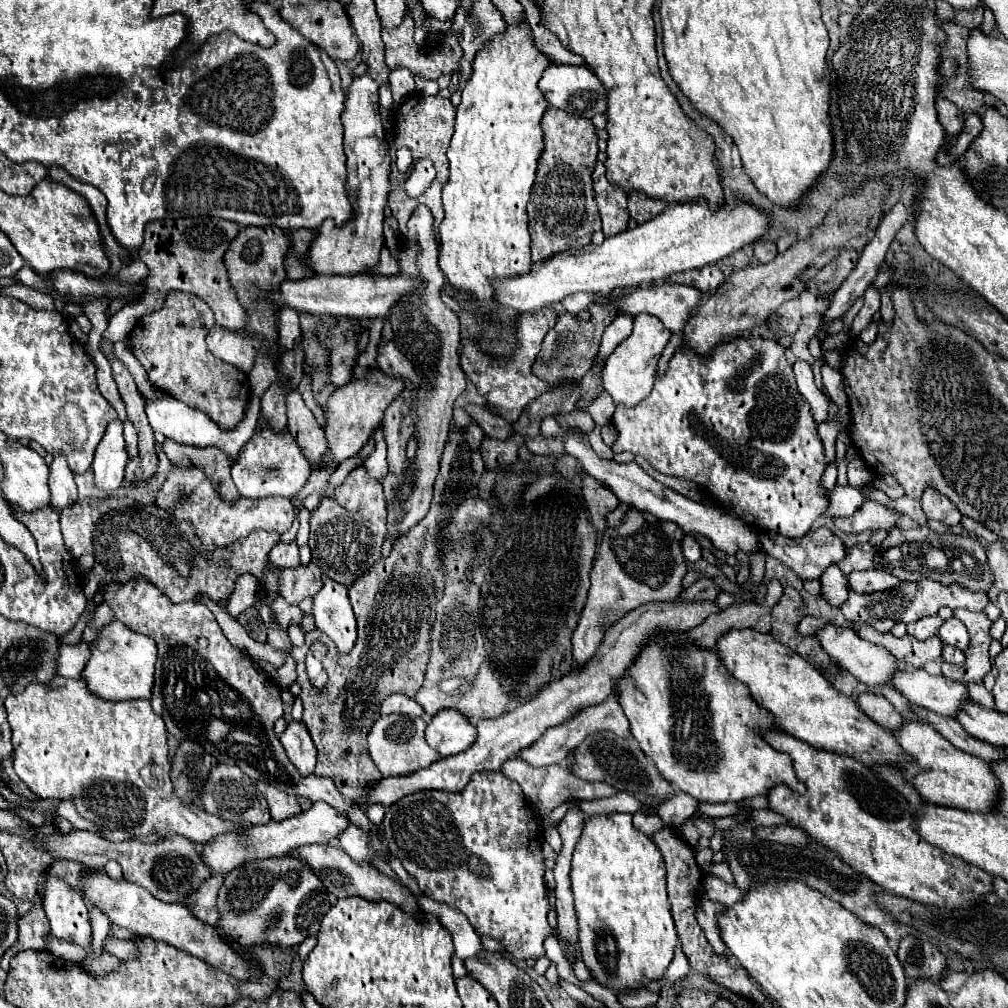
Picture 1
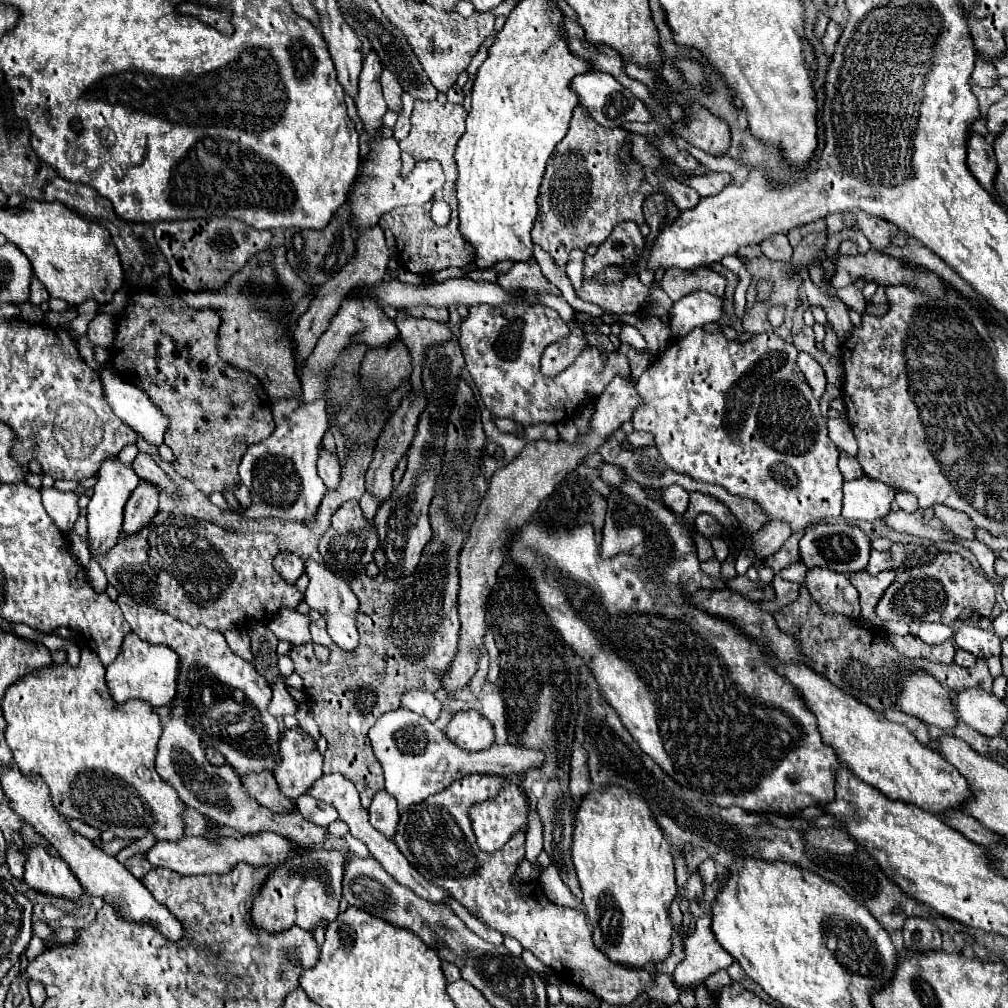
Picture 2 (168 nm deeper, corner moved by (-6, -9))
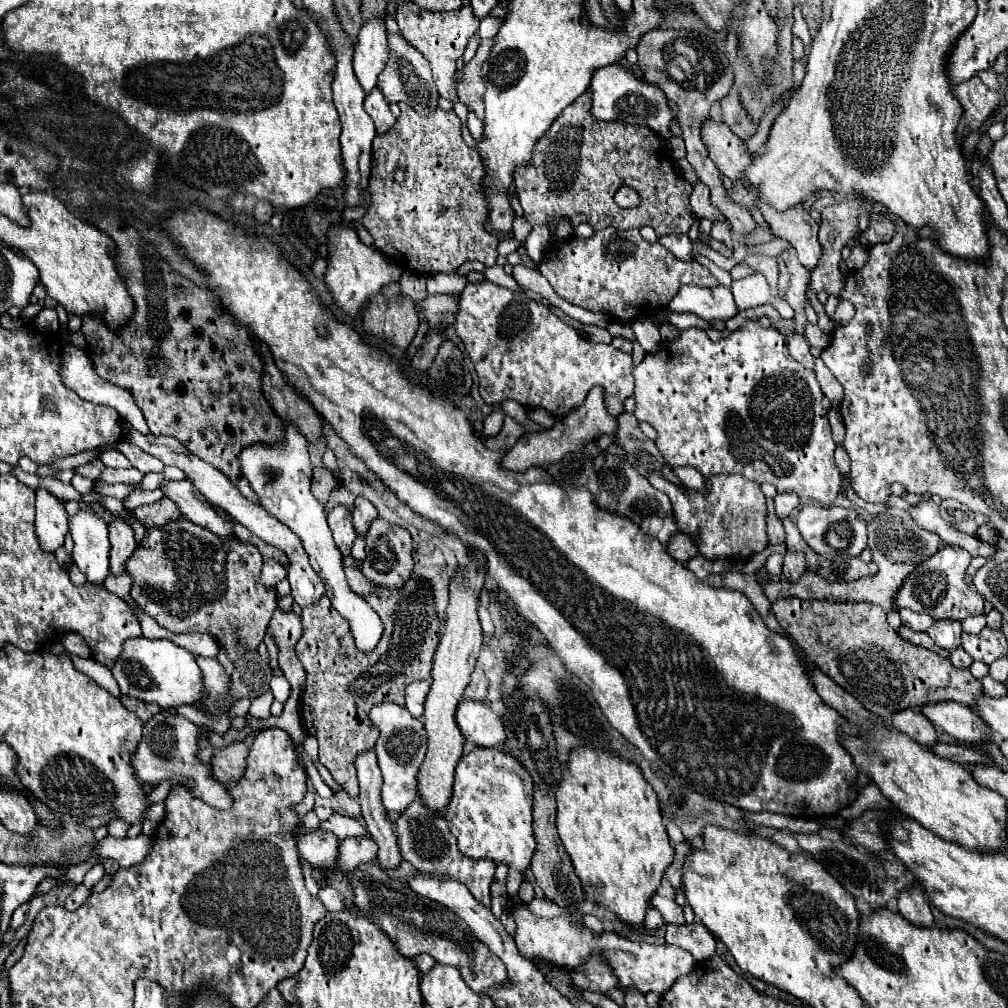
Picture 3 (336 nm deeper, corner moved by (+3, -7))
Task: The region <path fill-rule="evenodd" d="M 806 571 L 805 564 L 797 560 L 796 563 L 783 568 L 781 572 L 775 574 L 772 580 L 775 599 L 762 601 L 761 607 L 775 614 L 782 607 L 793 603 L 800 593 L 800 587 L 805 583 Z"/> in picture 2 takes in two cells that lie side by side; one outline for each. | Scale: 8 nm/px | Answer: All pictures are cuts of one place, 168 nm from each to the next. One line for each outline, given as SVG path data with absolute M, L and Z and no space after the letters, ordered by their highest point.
M797 560L796 563L783 568L783 570L778 573L778 575L782 577L782 579L786 579L786 581L797 582L802 586L805 583L806 571L807 567L805 564L800 560Z
M775 574L772 580L773 589L775 591L775 599L771 601L762 601L761 607L767 609L768 612L775 614L776 611L793 603L800 593L801 584L782 579L778 574Z

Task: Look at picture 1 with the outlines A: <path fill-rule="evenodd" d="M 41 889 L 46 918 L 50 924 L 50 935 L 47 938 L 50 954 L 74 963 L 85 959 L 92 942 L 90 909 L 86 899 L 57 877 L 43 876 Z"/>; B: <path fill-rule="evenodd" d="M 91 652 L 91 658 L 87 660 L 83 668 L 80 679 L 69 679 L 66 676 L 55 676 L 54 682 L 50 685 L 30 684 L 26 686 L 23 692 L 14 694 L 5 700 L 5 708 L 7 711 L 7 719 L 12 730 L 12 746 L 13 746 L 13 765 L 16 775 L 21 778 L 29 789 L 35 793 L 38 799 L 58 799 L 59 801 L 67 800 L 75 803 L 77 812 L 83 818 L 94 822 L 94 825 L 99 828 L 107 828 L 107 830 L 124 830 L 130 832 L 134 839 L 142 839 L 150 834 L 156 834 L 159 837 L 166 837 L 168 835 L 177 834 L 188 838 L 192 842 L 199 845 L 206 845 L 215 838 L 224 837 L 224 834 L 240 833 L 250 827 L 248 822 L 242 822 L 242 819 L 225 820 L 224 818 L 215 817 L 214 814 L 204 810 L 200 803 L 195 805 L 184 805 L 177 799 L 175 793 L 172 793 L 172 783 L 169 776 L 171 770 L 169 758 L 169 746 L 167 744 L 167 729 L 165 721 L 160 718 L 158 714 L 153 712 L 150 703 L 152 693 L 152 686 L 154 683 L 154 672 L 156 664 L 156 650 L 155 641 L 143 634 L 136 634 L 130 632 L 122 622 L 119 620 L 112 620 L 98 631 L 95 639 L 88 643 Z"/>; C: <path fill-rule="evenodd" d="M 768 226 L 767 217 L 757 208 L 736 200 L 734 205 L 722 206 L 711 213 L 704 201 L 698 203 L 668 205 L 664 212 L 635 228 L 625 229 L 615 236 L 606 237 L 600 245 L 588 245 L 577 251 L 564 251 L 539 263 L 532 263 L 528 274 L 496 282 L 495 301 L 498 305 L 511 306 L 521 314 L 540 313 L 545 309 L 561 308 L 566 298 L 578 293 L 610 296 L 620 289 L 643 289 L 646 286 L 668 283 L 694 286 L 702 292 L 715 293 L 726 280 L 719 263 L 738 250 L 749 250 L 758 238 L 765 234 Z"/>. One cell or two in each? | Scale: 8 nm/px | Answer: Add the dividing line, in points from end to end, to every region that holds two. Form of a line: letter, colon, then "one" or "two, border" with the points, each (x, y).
A: two, border (50, 935), (52, 934), (57, 939), (80, 945), (86, 951)
B: two, border (80, 679), (91, 694), (104, 700), (149, 699)
C: two, border (718, 264), (716, 262), (688, 269), (685, 272), (677, 272), (670, 276), (668, 280)

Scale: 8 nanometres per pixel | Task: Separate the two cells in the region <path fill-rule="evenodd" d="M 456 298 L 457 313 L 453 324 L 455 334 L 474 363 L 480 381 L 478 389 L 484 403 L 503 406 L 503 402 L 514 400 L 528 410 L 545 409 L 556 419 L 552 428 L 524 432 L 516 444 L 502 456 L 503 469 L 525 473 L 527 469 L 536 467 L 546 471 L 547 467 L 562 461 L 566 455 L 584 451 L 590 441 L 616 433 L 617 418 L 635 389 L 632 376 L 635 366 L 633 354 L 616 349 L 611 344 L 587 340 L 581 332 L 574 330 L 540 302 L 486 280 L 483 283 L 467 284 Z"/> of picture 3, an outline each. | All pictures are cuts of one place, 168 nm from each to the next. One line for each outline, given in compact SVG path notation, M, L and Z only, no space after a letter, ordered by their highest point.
M486 280L483 283L467 284L456 298L457 313L453 324L456 328L455 334L474 363L480 381L479 393L486 405L503 406L503 402L514 400L528 410L542 408L555 419L559 419L580 407L593 387L601 386L605 391L608 411L614 418L618 418L623 412L625 401L633 396L633 354L616 349L611 344L587 340L581 332L574 330L540 302Z
M595 386L588 392L586 400L580 407L573 409L563 418L556 419L552 428L545 428L538 432L524 432L516 444L502 456L502 468L514 473L525 473L531 467L546 471L547 467L562 461L566 455L584 451L590 441L595 441L602 435L614 435L618 422L617 418L608 411L604 393L604 388Z

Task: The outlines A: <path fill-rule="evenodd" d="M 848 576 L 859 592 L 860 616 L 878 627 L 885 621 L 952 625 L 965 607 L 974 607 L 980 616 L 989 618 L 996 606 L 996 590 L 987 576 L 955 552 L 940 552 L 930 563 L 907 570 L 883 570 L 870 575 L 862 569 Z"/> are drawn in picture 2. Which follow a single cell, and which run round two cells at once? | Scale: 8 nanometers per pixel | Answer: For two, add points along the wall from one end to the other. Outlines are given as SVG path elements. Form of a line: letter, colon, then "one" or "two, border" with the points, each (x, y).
A: two, border (896, 571), (894, 578), (876, 604), (876, 617), (881, 623)

